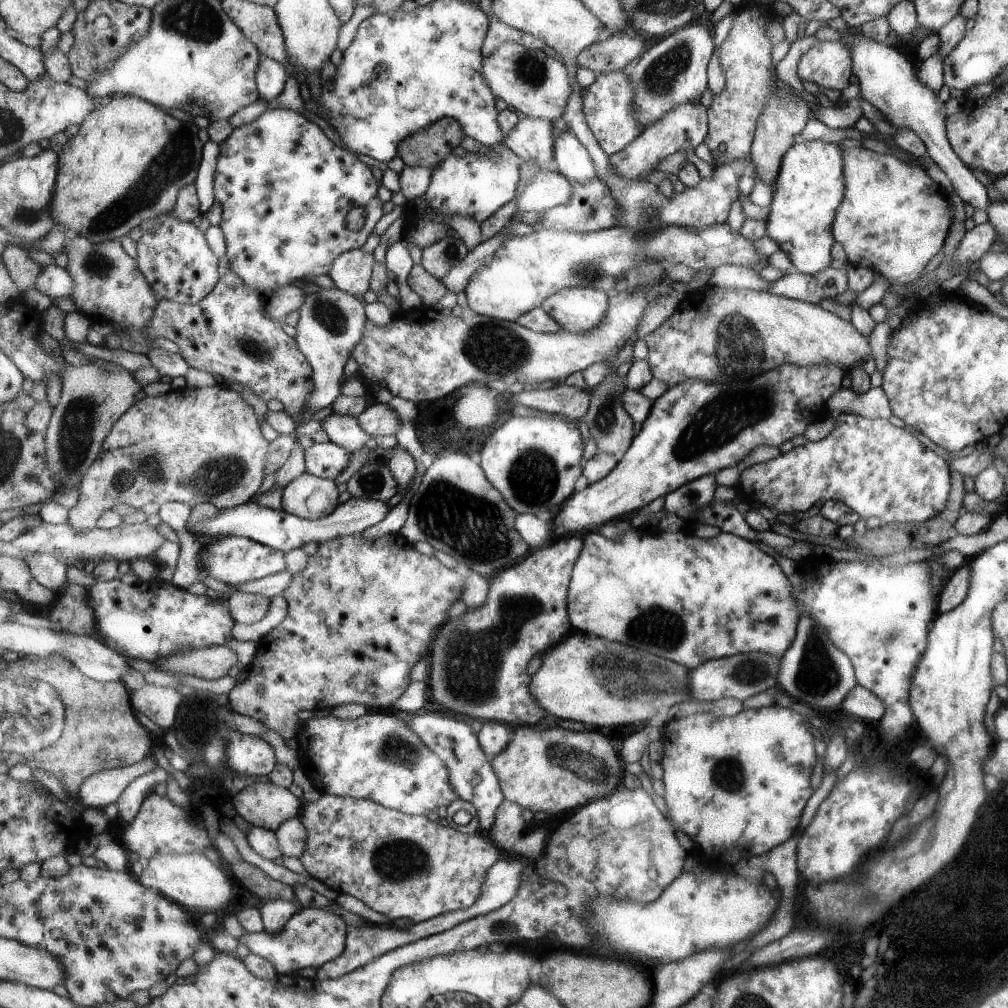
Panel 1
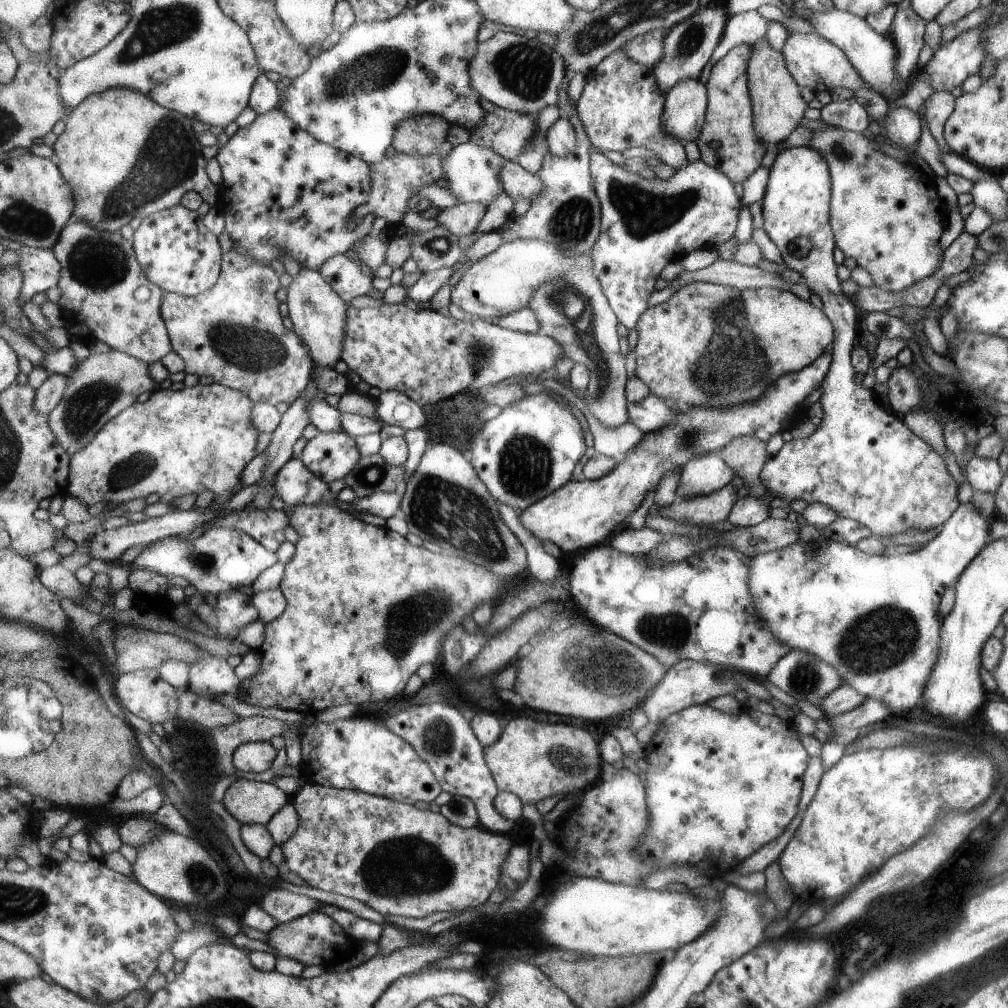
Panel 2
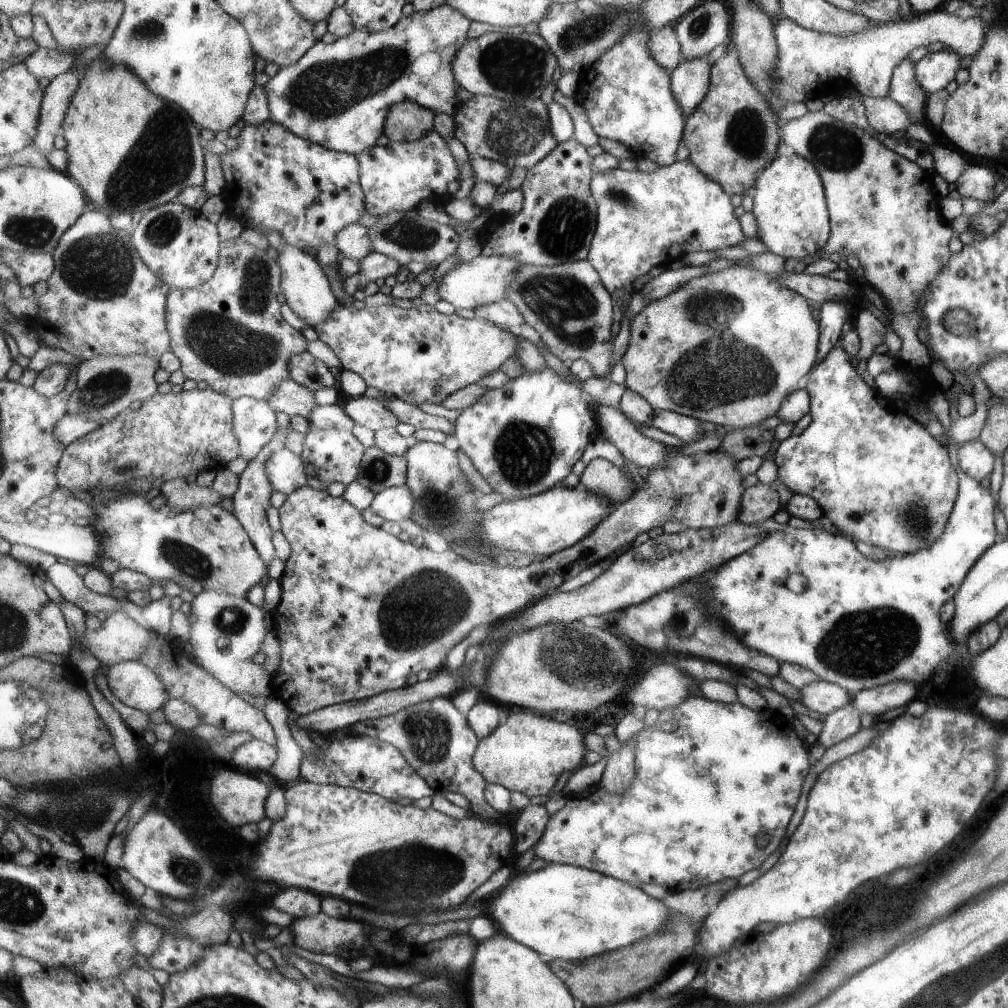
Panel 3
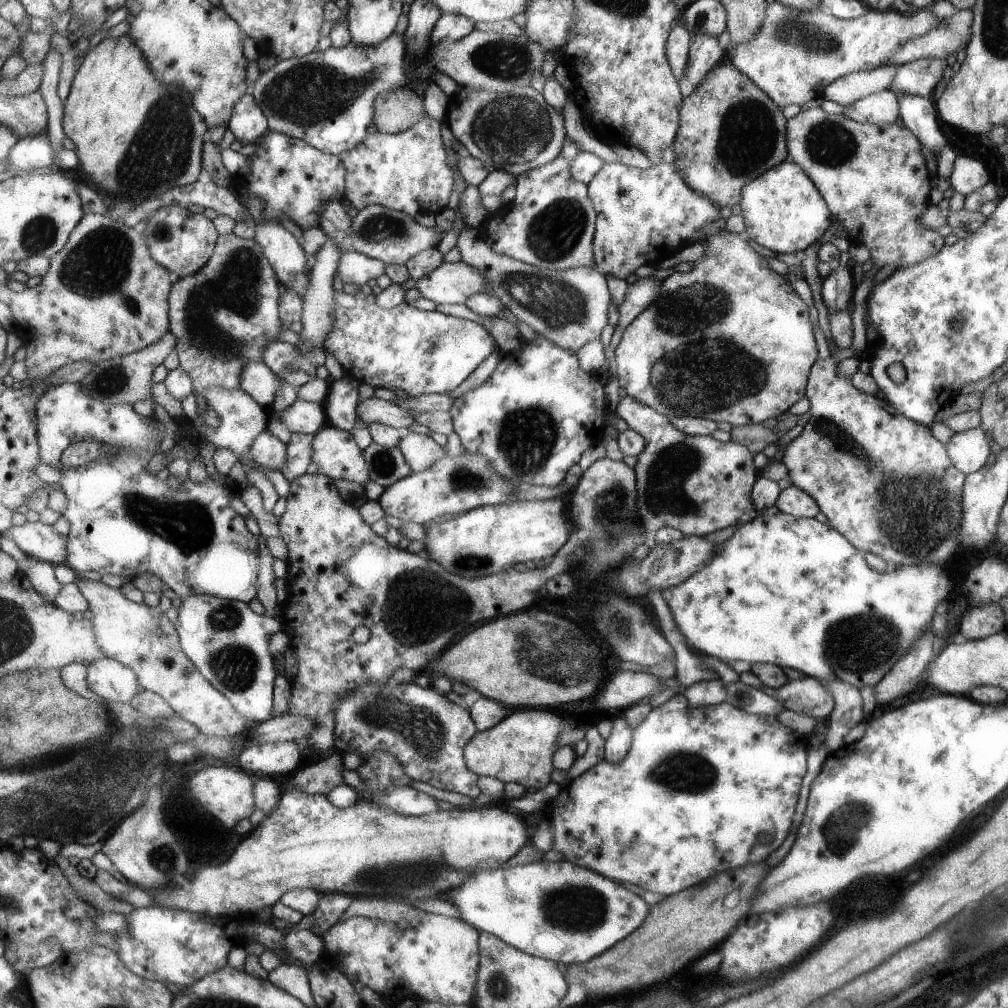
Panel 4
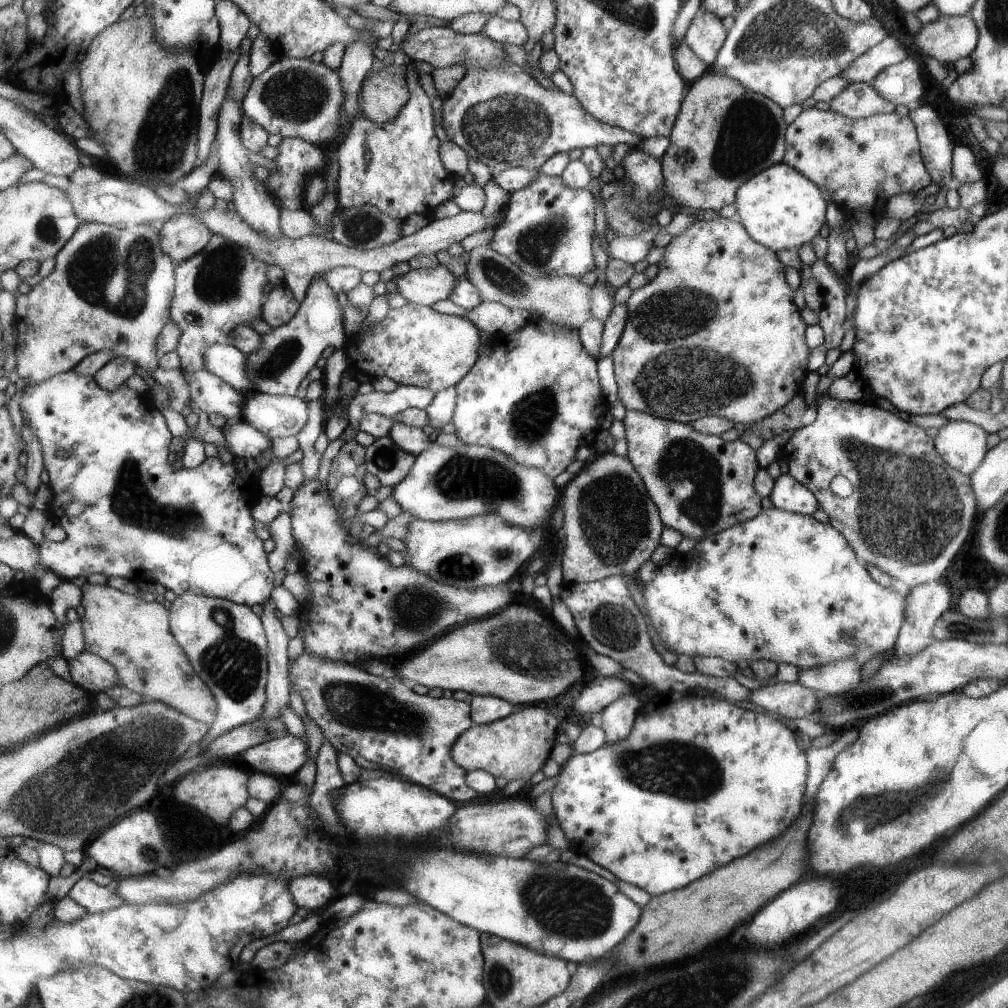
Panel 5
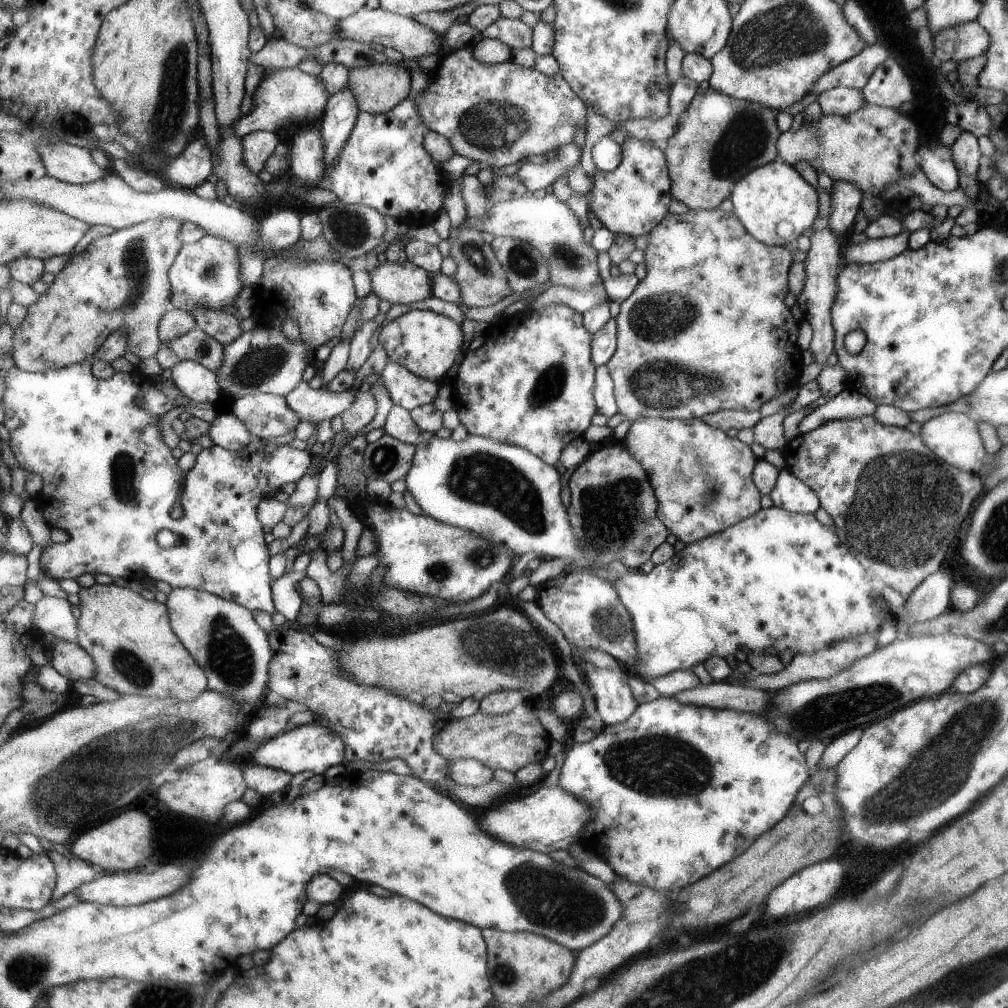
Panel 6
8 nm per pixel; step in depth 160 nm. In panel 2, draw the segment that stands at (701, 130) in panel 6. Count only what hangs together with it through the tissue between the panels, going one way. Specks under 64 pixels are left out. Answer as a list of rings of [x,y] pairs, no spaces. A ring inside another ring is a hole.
[[[737,45],[712,68],[707,83],[709,99],[706,123],[697,141],[702,160],[719,167],[730,176],[733,183],[740,184],[761,166],[761,159],[767,152],[753,121],[753,102],[750,100],[749,77],[746,75],[751,51],[752,45]],[[715,142],[720,143],[718,150],[711,148]]]

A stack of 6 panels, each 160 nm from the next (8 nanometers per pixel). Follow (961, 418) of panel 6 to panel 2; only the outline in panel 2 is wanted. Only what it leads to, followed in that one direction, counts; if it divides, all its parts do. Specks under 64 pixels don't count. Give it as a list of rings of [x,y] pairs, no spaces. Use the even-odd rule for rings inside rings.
[[[972,456],[964,466],[964,478],[973,491],[994,492],[997,490],[1004,474],[993,459]]]

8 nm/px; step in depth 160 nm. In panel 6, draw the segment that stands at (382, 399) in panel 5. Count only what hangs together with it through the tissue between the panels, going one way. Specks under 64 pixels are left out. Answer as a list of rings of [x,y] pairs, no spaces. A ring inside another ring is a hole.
[[[303,380],[286,399],[290,407],[300,414],[302,420],[319,424],[323,419],[332,419],[350,409],[355,402],[356,394],[357,391],[351,389],[345,392],[324,393],[309,386],[309,381]]]

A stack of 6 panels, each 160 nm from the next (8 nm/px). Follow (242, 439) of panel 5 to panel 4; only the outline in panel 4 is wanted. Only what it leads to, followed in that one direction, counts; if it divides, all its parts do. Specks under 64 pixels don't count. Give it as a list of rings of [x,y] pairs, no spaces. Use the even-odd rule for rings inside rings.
[[[270,430],[260,434],[252,446],[252,455],[259,467],[283,474],[288,465],[287,445]]]

